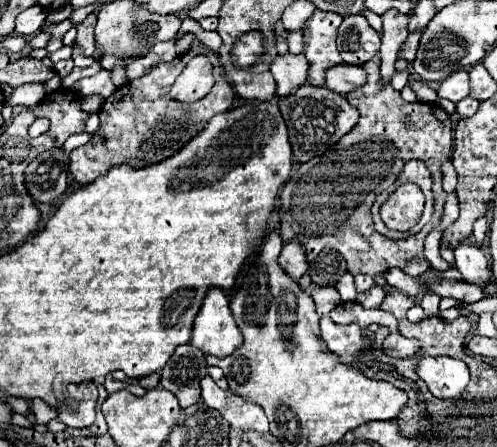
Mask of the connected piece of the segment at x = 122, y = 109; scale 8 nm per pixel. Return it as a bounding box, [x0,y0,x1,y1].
[70,46,234,184]

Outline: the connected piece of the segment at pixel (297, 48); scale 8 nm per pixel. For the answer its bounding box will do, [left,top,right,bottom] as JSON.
[288,32,304,54]

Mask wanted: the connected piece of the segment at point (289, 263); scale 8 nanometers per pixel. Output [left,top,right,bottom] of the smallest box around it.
[280,242,308,280]

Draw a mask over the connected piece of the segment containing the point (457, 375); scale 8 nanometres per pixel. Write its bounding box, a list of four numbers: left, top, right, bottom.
[416,356,470,398]

